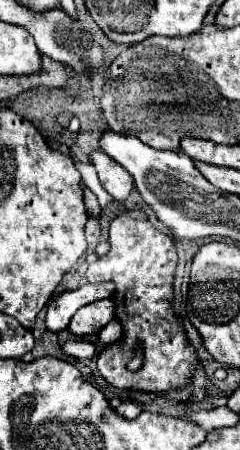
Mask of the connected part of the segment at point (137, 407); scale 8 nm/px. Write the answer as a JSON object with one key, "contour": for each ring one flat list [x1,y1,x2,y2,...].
{"contour":[[127,401,127,403,123,403,117,409,117,413,123,415,123,417,127,417,127,419,135,419,141,411,143,411,143,405,141,403,135,403,135,401]]}

